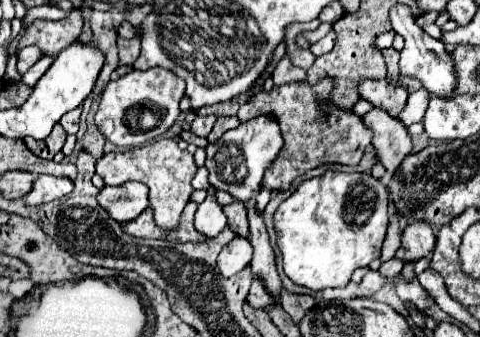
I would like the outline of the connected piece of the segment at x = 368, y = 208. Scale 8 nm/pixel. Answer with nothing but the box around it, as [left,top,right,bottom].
[273,171,389,291]

